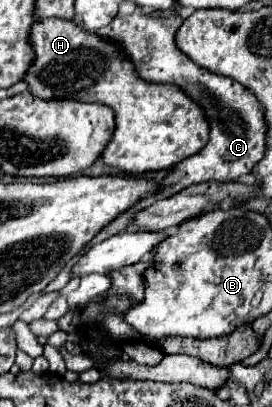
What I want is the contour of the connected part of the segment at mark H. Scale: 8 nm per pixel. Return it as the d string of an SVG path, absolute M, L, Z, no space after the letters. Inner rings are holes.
M60 18L38 20L30 30L30 46L36 56L22 78L30 94L42 100L70 98L98 102L114 110L116 130L100 156L102 164L140 176L170 170L206 144L210 128L206 128L206 118L198 104L182 96L172 84L140 84L126 56L108 40L86 32L80 24Z

